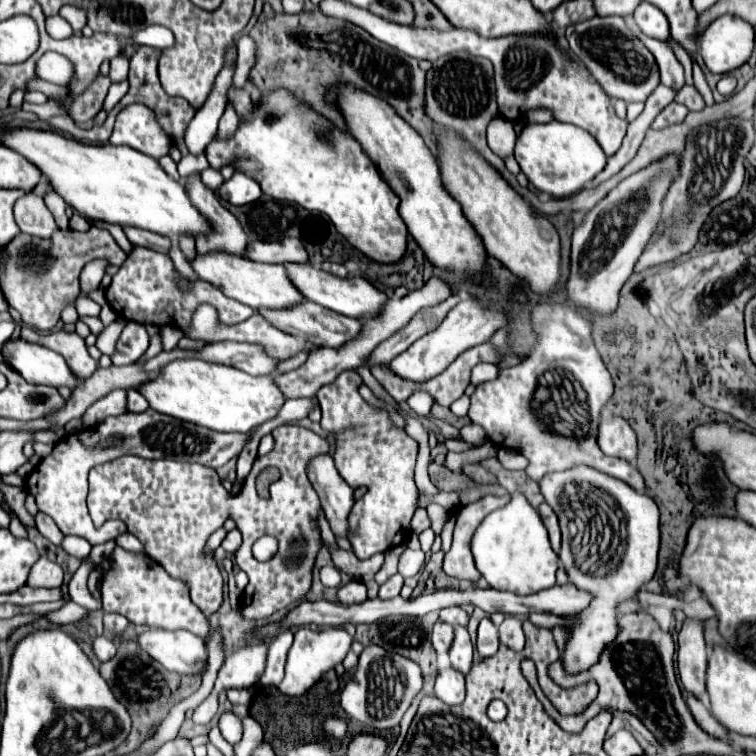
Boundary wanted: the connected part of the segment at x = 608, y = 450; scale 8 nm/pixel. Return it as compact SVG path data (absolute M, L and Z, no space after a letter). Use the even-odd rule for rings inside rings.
M621 416L601 418L597 444L607 456L617 456L627 462L637 460L637 438L633 428Z

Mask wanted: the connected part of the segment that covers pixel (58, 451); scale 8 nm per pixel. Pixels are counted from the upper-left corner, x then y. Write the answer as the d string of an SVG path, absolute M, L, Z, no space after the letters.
M147 408L141 414L125 412L119 416L109 416L107 420L81 430L67 434L65 440L59 440L53 452L43 458L33 474L27 478L27 488L37 498L41 512L49 514L59 530L67 536L81 536L89 544L103 544L115 540L119 534L127 532L121 520L107 520L101 526L95 526L87 510L87 474L93 466L115 460L125 454L135 454L149 460L177 460L189 464L203 464L213 470L227 464L231 458L239 456L243 446L251 440L251 432L215 432L191 422L183 422Z

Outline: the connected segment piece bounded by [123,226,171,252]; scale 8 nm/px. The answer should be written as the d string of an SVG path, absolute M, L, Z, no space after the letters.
M125 226L123 232L131 244L145 246L145 248L151 248L157 252L169 252L169 248L171 248L171 240L167 236L161 236L161 234L149 232L149 230L141 230L141 228L131 228L131 226Z

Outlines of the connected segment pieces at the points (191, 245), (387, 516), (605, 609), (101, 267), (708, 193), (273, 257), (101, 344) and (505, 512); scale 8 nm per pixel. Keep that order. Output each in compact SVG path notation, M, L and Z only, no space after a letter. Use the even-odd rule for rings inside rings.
M179 234L179 248L185 254L185 258L195 258L195 238L189 234Z
M347 370L339 374L333 384L323 386L317 392L317 400L323 412L321 426L335 436L335 468L353 489L367 486L365 496L355 502L347 518L347 540L351 542L353 554L365 560L407 540L407 530L411 530L409 522L415 512L417 486L413 472L407 472L407 436L391 422L385 408L373 408L361 398L361 384L361 376L355 370ZM391 500L399 504L391 504Z
M583 464L581 468L575 468L575 470L545 474L539 480L539 490L541 494L551 494L547 502L559 518L559 526L563 534L563 548L559 558L565 566L569 582L577 586L579 590L593 594L595 600L585 610L573 616L531 614L529 620L535 626L543 626L549 630L553 628L565 630L567 640L561 654L561 662L567 674L579 674L595 666L599 662L601 652L607 648L607 644L611 644L619 636L617 606L621 602L633 600L639 588L655 576L657 552L659 552L659 508L649 496L635 492L623 480L617 480L609 474L597 472L595 468L583 466ZM605 516L607 516L607 522L601 522L601 518ZM571 542L583 544L583 548L573 548L573 552L579 558L587 560L587 564L579 564L581 568L589 568L591 572L595 572L593 568L595 566L599 568L599 556L601 556L601 564L605 566L605 570L611 568L611 562L615 562L613 570L607 570L605 576L581 572L581 568L575 564L575 558L571 554ZM591 544L597 544L597 546L593 548ZM603 544L609 544L609 546L603 548Z
M93 260L91 264L87 264L87 268L83 268L83 272L81 272L81 292L91 292L91 290L99 288L99 282L105 274L105 266L107 266L105 260ZM83 274L85 274L87 282L83 282Z
M721 118L709 124L693 128L685 138L685 150L681 152L679 174L673 178L669 192L663 200L661 222L651 236L647 248L639 256L633 274L639 274L651 266L671 262L687 252L699 240L699 230L709 212L729 198L735 198L743 186L745 160L755 142L755 128L751 118Z
M283 238L279 242L249 242L245 258L269 264L309 262L309 254L299 238Z
M117 318L113 324L109 324L101 334L99 334L99 338L97 338L97 348L101 350L101 354L113 354L113 350L115 350L115 342L117 342L117 338L119 338L119 334L121 334L121 330L125 328L125 322L121 320L121 318Z
M515 492L507 506L491 512L483 520L473 536L471 550L479 572L495 590L507 590L525 596L555 586L559 558L549 544L547 530L537 510L527 502L521 492Z

